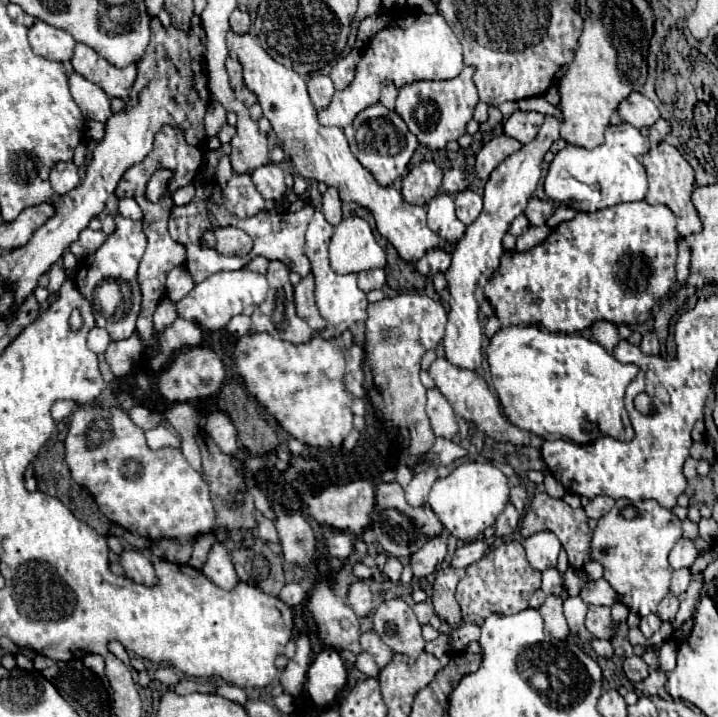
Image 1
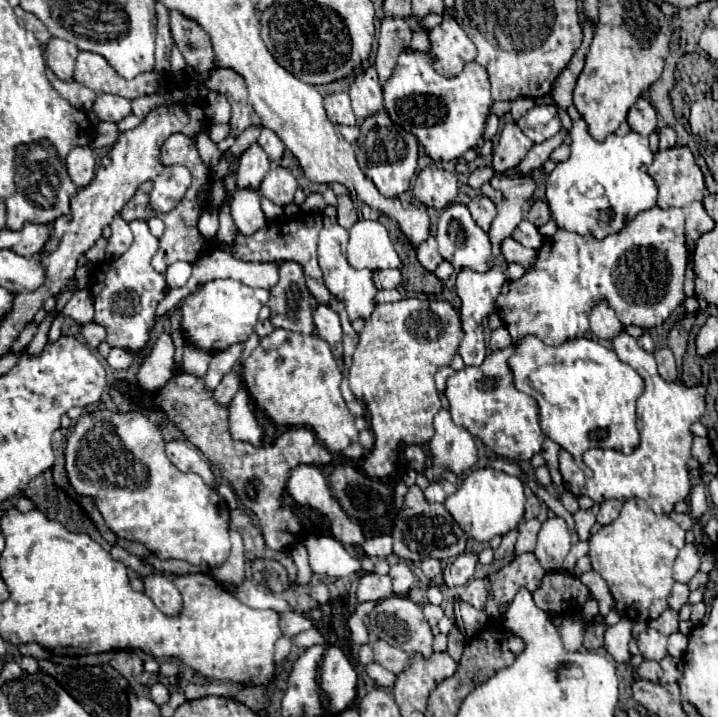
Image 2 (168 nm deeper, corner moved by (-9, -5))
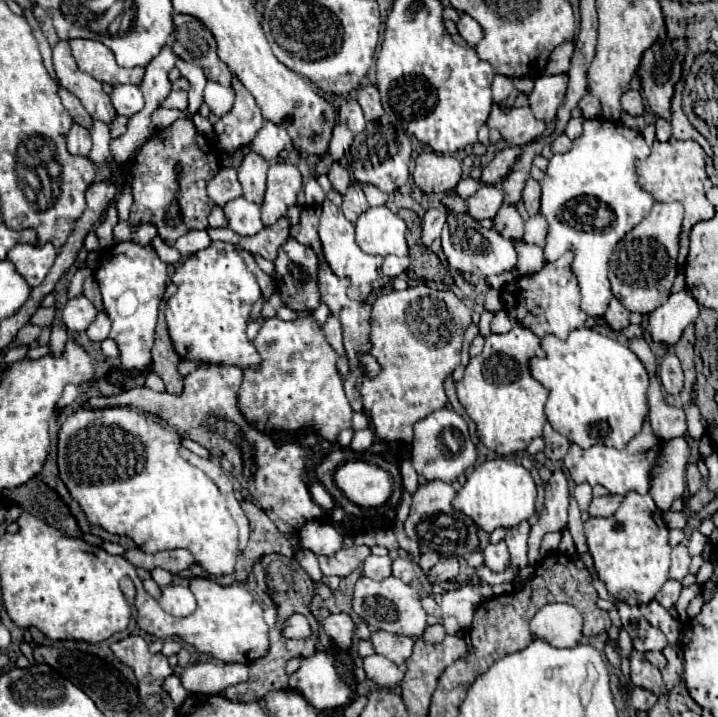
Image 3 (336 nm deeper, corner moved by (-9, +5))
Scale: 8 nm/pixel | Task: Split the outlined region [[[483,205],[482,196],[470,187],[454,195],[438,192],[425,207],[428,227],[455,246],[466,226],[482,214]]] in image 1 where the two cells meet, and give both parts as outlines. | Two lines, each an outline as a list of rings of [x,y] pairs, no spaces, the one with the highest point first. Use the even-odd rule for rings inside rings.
[[[470,187],[453,196],[457,219],[459,219],[460,223],[464,223],[465,226],[471,225],[483,212],[482,196],[474,192]]]
[[[438,192],[438,195],[435,195],[425,208],[427,224],[431,231],[442,239],[448,239],[455,246],[457,241],[463,237],[466,226],[456,217],[454,196]]]

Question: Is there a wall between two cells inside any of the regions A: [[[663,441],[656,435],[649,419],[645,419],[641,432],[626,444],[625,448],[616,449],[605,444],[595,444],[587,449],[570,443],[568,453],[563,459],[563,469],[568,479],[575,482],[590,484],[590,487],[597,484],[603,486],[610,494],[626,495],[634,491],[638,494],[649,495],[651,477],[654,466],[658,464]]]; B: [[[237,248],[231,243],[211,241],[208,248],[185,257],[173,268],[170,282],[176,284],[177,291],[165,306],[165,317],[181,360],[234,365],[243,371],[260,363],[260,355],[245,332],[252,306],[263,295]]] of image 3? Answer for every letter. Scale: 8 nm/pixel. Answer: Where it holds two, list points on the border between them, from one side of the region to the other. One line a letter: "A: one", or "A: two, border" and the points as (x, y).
A: one
B: one

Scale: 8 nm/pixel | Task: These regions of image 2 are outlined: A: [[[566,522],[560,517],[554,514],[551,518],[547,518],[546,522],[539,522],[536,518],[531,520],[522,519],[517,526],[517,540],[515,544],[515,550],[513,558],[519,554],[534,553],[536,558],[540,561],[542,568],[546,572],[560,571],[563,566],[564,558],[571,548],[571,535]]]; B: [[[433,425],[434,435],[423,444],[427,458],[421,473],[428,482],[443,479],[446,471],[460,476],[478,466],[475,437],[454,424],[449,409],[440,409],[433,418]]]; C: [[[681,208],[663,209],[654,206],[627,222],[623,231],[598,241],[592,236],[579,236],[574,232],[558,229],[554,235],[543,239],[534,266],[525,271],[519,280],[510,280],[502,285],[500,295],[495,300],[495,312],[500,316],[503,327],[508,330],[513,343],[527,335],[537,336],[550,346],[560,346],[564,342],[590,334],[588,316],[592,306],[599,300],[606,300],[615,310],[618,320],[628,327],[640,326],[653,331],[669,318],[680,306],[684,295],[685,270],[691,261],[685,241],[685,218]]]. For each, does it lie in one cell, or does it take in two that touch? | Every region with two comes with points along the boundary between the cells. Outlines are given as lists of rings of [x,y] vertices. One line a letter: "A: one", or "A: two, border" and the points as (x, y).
A: two, border (541, 524), (536, 535), (533, 552)
B: one
C: one

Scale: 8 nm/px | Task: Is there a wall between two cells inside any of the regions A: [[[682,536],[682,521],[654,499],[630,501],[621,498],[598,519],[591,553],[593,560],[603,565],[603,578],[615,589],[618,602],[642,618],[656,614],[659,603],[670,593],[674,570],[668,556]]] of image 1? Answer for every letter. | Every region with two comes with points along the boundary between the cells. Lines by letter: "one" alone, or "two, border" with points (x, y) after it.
A: one

